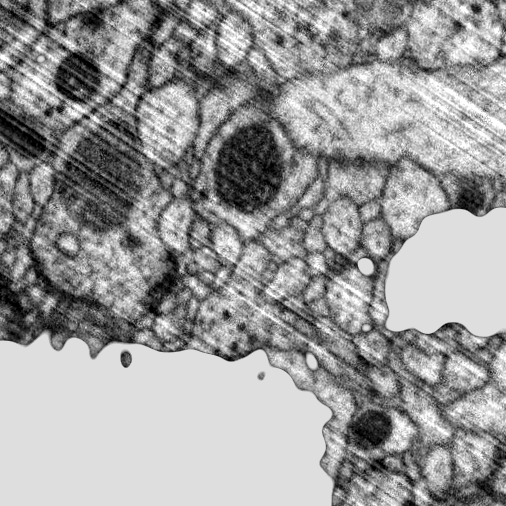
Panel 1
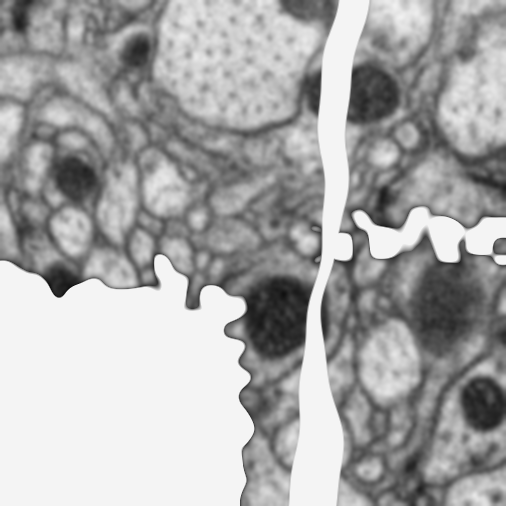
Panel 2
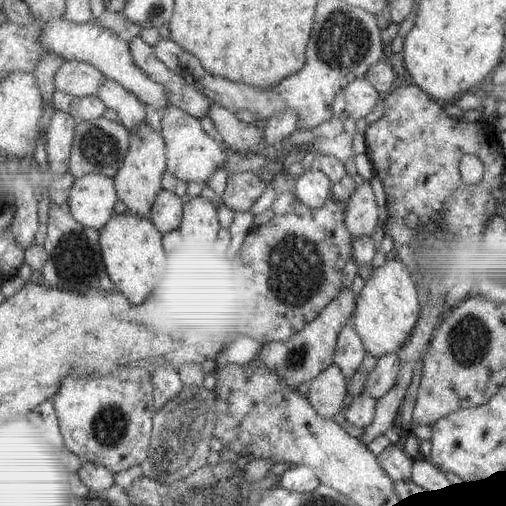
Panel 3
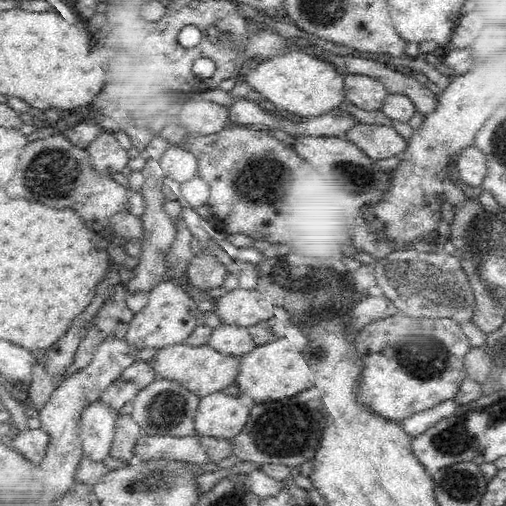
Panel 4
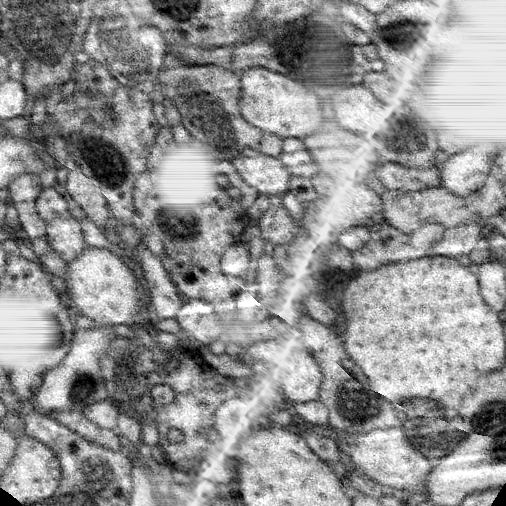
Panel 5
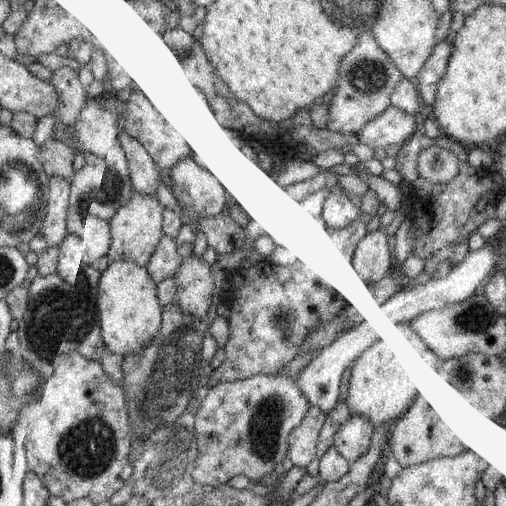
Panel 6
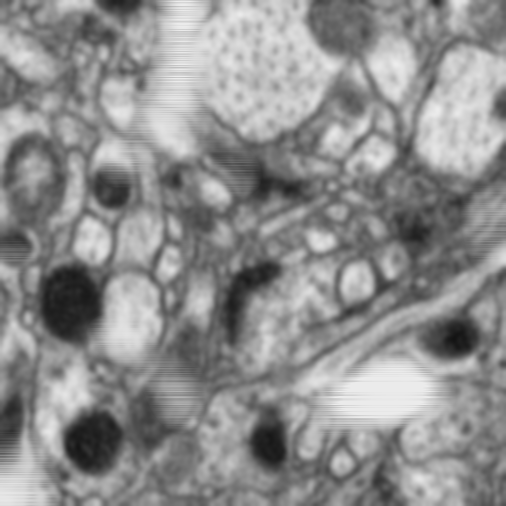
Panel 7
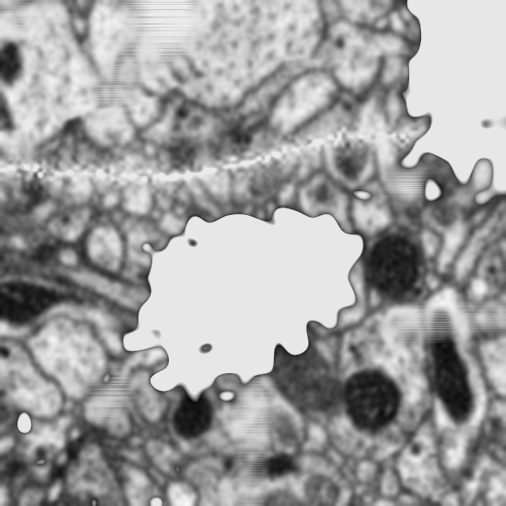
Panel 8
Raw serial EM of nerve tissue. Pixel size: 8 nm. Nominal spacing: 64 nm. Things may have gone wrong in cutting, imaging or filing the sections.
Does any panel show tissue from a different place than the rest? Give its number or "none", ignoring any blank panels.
none

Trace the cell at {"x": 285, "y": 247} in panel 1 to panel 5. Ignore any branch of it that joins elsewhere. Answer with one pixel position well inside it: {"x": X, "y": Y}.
{"x": 276, "y": 225}

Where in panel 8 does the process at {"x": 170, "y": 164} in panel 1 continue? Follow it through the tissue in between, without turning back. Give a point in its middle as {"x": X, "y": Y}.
{"x": 67, "y": 351}

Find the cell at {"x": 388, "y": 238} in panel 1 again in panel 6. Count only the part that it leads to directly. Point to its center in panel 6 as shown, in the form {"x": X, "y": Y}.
{"x": 165, "y": 262}

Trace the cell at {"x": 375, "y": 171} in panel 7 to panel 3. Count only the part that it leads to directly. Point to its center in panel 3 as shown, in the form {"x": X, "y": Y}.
{"x": 360, "y": 98}

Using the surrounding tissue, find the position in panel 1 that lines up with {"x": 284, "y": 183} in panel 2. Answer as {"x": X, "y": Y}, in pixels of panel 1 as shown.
{"x": 240, "y": 297}

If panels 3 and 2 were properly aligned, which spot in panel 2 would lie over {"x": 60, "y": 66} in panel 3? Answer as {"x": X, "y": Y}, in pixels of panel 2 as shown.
{"x": 50, "y": 97}

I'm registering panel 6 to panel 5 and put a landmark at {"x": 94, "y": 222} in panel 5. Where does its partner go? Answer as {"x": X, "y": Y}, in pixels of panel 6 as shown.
{"x": 328, "y": 417}

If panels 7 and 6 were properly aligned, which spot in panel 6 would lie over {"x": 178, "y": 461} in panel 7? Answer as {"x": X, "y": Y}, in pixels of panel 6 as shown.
{"x": 174, "y": 458}

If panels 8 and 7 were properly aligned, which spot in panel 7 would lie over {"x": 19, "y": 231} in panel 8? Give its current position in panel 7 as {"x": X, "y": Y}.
{"x": 442, "y": 270}

